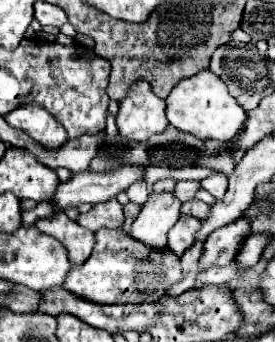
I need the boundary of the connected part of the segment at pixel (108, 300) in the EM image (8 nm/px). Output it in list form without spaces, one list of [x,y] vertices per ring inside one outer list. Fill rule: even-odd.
[[[100,228],[96,232],[96,246],[92,256],[80,264],[80,266],[72,266],[68,272],[68,280],[64,282],[64,288],[68,288],[72,294],[78,294],[86,300],[98,302],[98,304],[126,304],[126,302],[158,302],[162,296],[166,296],[166,290],[152,290],[146,284],[142,284],[140,274],[138,274],[138,266],[140,260],[148,260],[148,258],[158,258],[162,254],[158,254],[156,250],[152,250],[150,246],[142,244],[140,240],[134,240],[130,234],[126,234],[122,228],[118,230],[108,230],[108,228]]]

